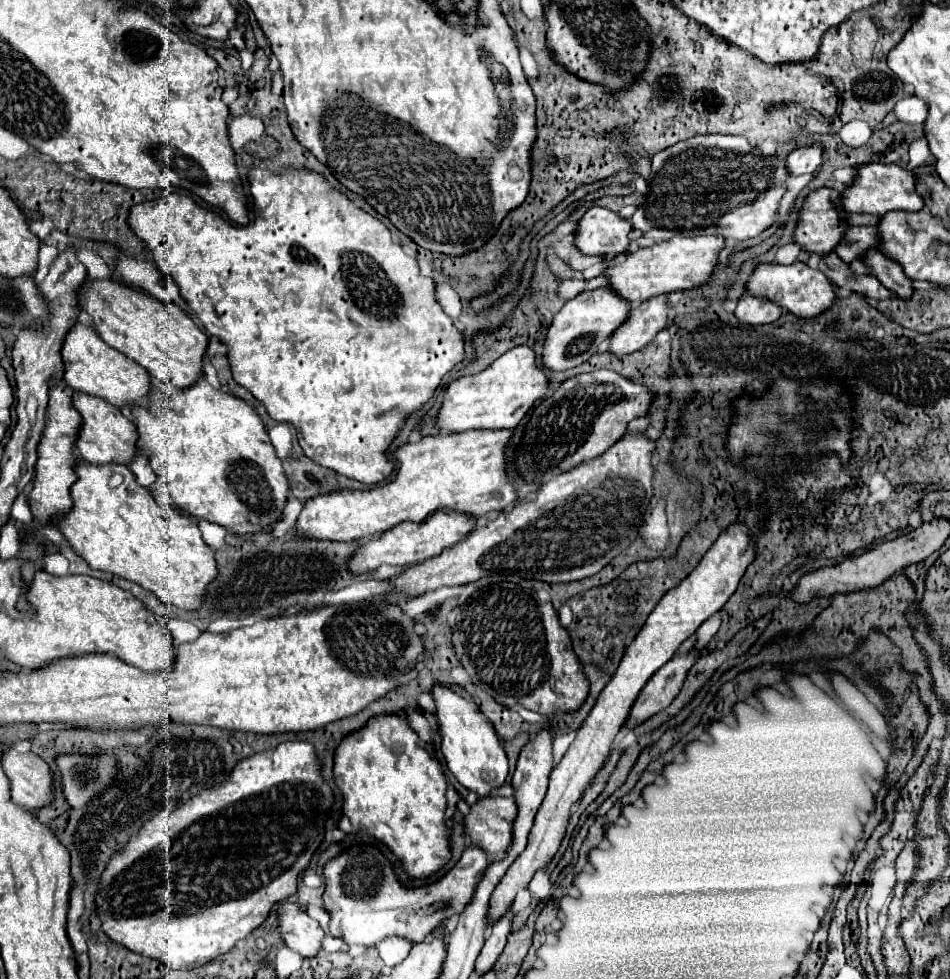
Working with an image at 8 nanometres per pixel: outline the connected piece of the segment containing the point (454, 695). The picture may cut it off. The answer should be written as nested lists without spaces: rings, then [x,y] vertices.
[[[436,685],[432,689],[432,697],[436,701],[442,753],[446,757],[448,769],[468,791],[476,793],[480,799],[488,797],[490,791],[502,787],[508,777],[508,759],[492,721],[484,713],[480,713],[478,705],[472,701],[470,695],[466,695],[464,689],[456,691],[450,685]]]

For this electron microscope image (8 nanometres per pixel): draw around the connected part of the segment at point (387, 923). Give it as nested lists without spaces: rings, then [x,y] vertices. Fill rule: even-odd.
[[[354,845],[350,851],[330,859],[324,867],[326,891],[324,891],[324,907],[330,913],[330,933],[342,935],[348,945],[374,945],[376,941],[400,935],[410,941],[424,941],[440,923],[458,915],[468,901],[472,901],[472,893],[476,891],[476,881],[488,869],[488,855],[470,845],[462,853],[460,861],[446,873],[442,879],[424,885],[424,887],[406,887],[396,879],[396,873],[390,861],[376,847]],[[434,903],[444,903],[446,907],[436,913],[420,913],[420,909],[428,909]]]

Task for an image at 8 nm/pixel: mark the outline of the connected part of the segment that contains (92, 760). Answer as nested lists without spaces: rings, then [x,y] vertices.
[[[60,755],[56,765],[64,779],[64,795],[72,807],[86,805],[94,795],[106,791],[116,777],[116,759],[112,755]]]

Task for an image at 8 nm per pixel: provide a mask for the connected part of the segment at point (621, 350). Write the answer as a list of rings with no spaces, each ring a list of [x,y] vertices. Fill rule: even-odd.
[[[652,297],[630,311],[628,321],[624,321],[614,335],[610,337],[610,353],[626,355],[644,349],[656,333],[666,329],[670,321],[672,307],[668,305],[668,297]]]

